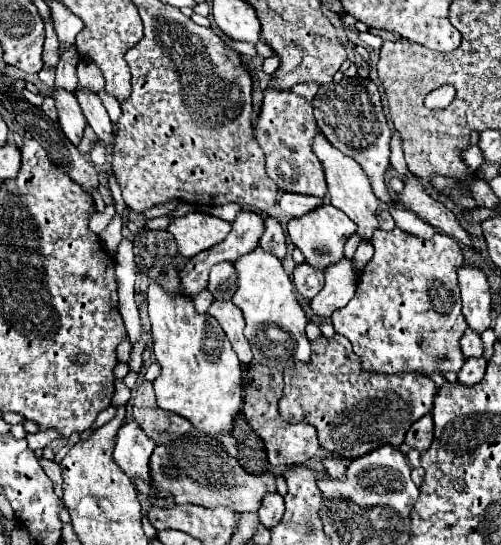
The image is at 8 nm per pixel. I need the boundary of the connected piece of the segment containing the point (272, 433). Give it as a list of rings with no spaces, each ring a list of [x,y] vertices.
[[[250,365],[250,387],[244,397],[244,417],[248,419],[250,427],[264,439],[266,457],[272,467],[288,467],[288,465],[304,465],[310,457],[314,457],[320,449],[316,429],[308,423],[286,423],[278,415],[278,399],[282,397],[284,379],[282,373],[274,367],[266,365]]]

